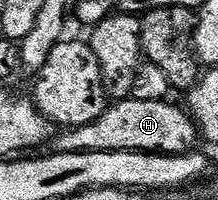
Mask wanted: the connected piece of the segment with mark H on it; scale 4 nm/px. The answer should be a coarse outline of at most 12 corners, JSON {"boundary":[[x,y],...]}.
{"boundary":[[167,100],[112,103],[97,122],[60,131],[54,151],[196,147],[190,115]]}

